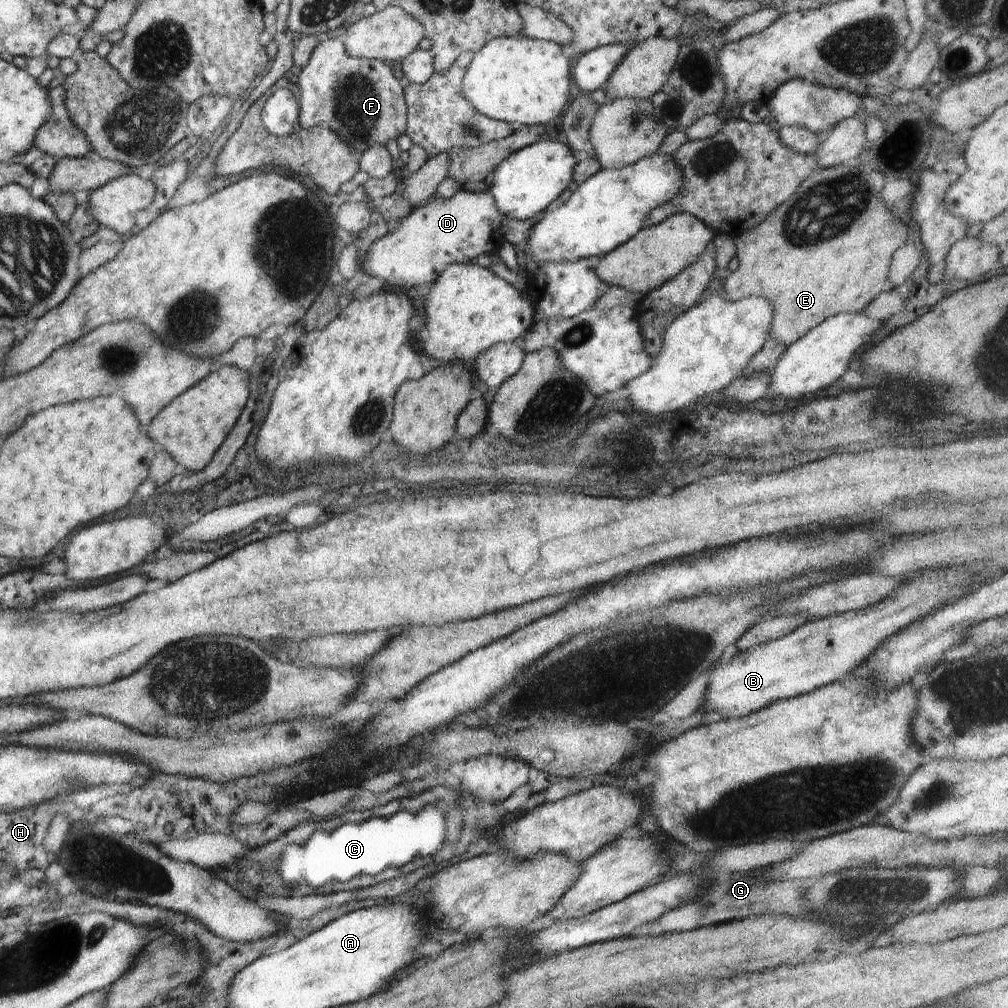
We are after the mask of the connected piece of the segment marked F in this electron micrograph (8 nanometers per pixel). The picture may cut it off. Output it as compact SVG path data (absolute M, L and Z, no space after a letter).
M342 38L318 42L295 84L300 90L298 124L301 128L318 124L332 130L357 157L374 144L386 147L389 140L405 134L406 102L394 71L379 59L348 56Z

